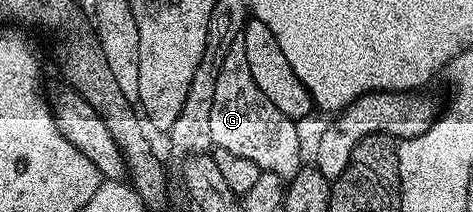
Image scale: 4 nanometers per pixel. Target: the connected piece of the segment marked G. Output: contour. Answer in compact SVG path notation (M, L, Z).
M243 36L234 39L222 69L218 73L218 82L214 85L213 106L210 109L210 137L213 144L222 149L230 149L239 157L249 158L261 171L278 173L285 181L293 179L302 166L300 160L300 131L297 120L286 117L254 81L250 73L250 61L246 61L246 49Z

